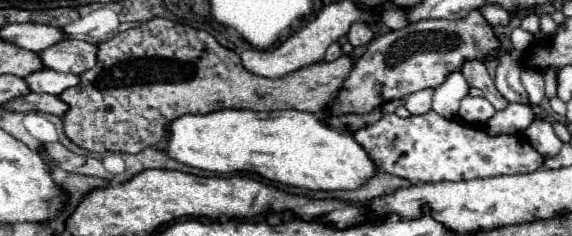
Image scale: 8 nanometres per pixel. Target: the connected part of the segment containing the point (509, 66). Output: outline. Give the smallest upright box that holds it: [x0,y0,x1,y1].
[497,54,529,104]

